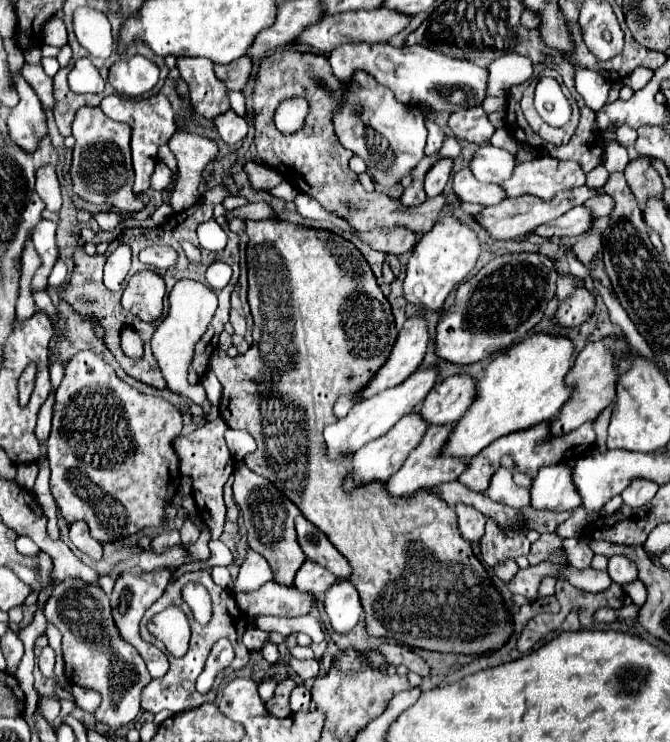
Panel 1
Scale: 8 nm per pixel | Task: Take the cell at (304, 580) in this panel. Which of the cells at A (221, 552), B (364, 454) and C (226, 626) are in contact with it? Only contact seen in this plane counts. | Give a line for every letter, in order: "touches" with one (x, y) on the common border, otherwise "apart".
A: apart
B: apart
C: apart

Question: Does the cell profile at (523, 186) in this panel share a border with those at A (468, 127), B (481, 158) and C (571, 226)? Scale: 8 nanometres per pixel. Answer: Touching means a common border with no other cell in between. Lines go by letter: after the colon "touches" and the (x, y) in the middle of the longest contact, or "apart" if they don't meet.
A: apart
B: touches (511, 174)
C: apart

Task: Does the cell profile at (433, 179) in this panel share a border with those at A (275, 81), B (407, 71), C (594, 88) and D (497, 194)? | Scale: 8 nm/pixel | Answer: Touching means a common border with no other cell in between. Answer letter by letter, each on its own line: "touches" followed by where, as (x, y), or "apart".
A: touches (436, 195)
B: apart
C: apart
D: touches (450, 179)

